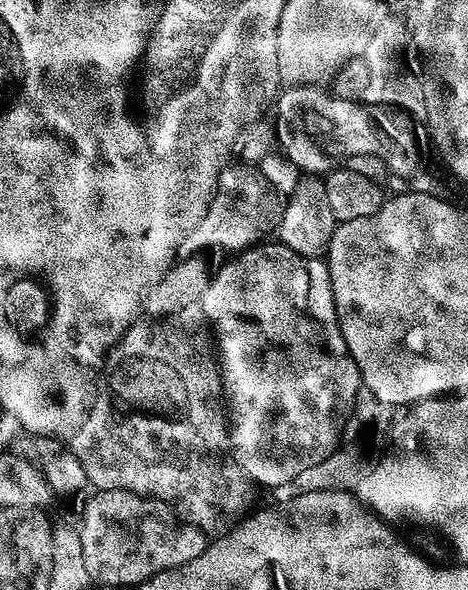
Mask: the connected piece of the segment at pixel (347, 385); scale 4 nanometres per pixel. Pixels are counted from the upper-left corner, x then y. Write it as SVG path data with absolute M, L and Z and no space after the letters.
M266 240L261 244L248 246L245 250L237 251L233 256L227 257L230 259L215 274L213 271L209 275L206 291L202 293L200 303L200 313L206 317L207 322L212 324L213 333L216 335L216 354L220 359L224 406L228 411L229 453L251 483L259 482L260 485L267 486L267 488L288 484L288 480L292 480L305 469L312 468L312 464L320 464L320 460L324 460L328 455L334 453L335 443L330 443L334 438L334 409L341 402L353 403L356 392L363 386L356 360L352 360L352 356L348 352L348 344L338 327L330 273L326 268L325 261L321 257L304 258L292 248L282 245L281 241L270 241Z

